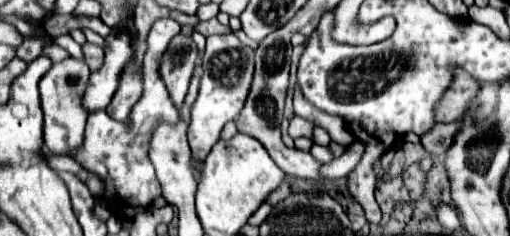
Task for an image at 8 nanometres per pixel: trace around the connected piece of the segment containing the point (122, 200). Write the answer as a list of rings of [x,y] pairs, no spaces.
[[[159,18],[151,26],[149,38],[147,38],[147,54],[143,64],[143,96],[135,104],[131,118],[127,122],[113,120],[105,110],[97,110],[89,114],[87,118],[87,130],[85,130],[85,142],[81,148],[71,152],[71,156],[89,172],[95,172],[105,182],[105,200],[109,208],[119,214],[121,218],[133,218],[143,206],[149,206],[155,196],[161,196],[161,186],[155,178],[153,164],[147,156],[149,140],[155,130],[155,126],[163,120],[175,122],[177,110],[167,94],[165,84],[161,82],[157,74],[157,60],[167,50],[169,40],[181,30],[181,26],[173,18]]]

